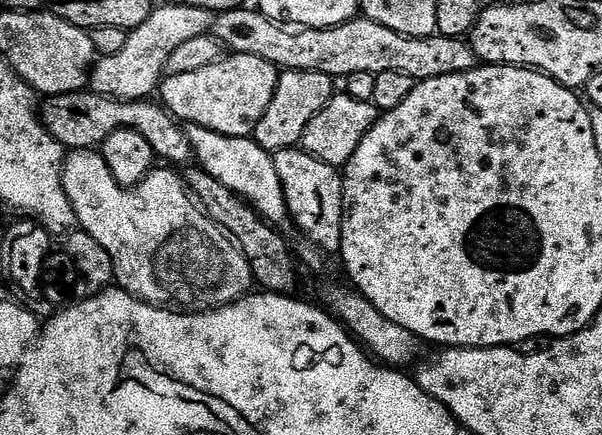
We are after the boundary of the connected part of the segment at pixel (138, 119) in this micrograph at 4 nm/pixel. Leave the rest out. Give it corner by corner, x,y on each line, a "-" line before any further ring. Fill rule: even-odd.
81,92
78,94
53,94
47,99
48,102
42,106
42,121
46,129
53,134
61,146
69,151
74,150
90,150
93,148
103,147
106,136
110,136
119,130
136,130
142,136
146,136
146,140
150,144
150,148
156,154
157,159
163,160
165,163
176,164
172,162
184,162
187,158
193,157
192,145
188,143
188,135
185,127
181,125
177,119
173,118
163,105
157,104
152,100
141,100
138,102
122,102
115,98
105,98
103,94
95,92

